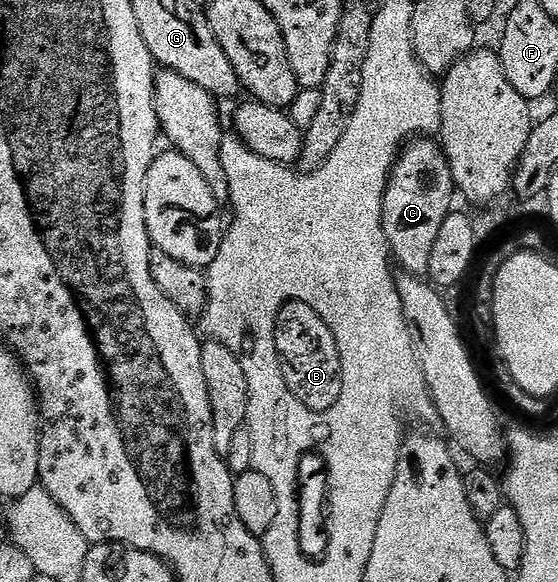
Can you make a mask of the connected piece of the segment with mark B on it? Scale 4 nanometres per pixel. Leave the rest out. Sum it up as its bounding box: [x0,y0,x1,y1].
[274,299,342,413]

